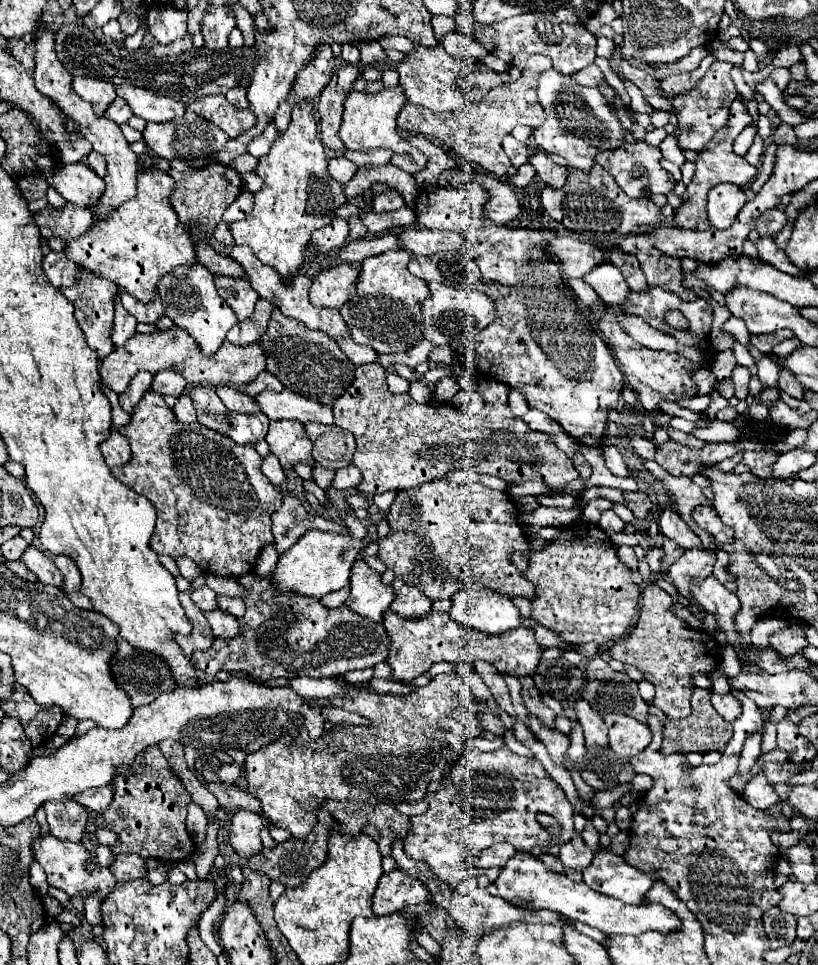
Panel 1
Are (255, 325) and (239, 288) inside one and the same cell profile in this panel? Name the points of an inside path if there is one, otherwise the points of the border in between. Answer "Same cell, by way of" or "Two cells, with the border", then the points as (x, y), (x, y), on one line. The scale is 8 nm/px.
Two cells, with the border (239, 321), (243, 322), (244, 320), (247, 320), (250, 316), (252, 316), (252, 314), (254, 313), (256, 302), (259, 300), (259, 298)

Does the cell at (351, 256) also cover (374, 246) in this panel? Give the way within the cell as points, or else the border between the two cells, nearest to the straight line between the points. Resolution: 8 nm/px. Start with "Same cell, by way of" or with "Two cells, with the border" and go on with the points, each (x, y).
Same cell, by way of (363, 250)

